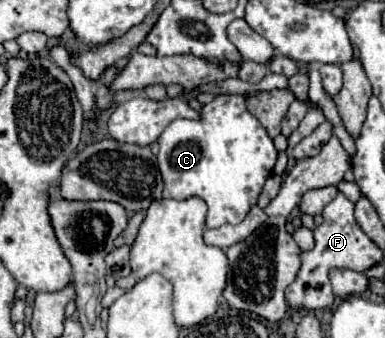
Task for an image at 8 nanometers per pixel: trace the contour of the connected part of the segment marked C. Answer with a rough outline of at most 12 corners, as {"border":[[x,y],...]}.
{"border":[[245,97],[175,119],[157,163],[171,199],[241,223],[277,149]]}

